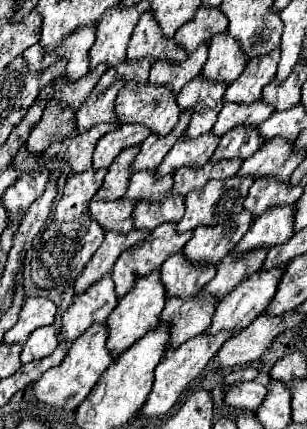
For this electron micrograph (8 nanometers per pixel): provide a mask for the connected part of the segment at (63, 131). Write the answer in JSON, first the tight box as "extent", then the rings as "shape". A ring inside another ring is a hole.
{"extent":[26,99,74,155],"shape":[[[52,99],[46,109],[42,119],[34,125],[30,131],[30,137],[26,141],[28,153],[36,155],[46,151],[54,141],[64,141],[74,133],[74,111],[68,107],[60,107],[56,99]]]}

